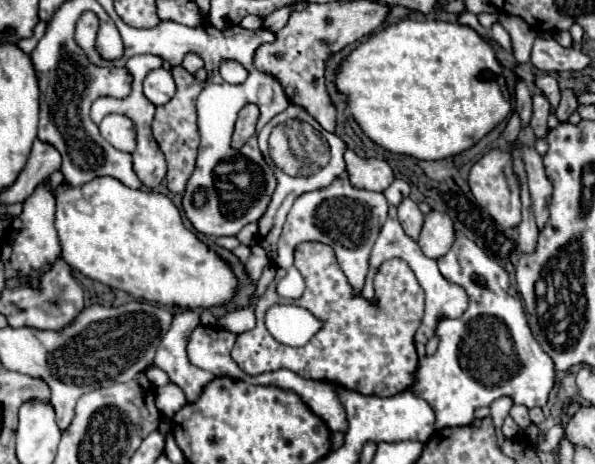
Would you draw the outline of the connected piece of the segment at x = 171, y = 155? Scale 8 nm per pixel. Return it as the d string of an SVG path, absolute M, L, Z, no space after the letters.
M174 66L172 78L176 82L176 94L170 102L162 104L156 108L154 122L152 122L152 132L156 142L160 144L166 162L168 162L168 190L182 194L186 188L186 182L194 170L196 164L196 152L198 152L198 128L196 128L196 98L202 90L202 82L194 80L192 76L186 76L188 72L182 66Z

